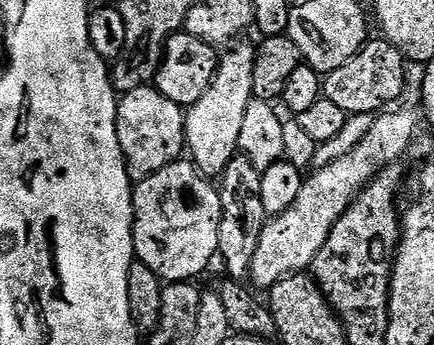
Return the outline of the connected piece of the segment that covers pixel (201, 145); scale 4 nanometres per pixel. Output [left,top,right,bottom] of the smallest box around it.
[186,43,256,179]

